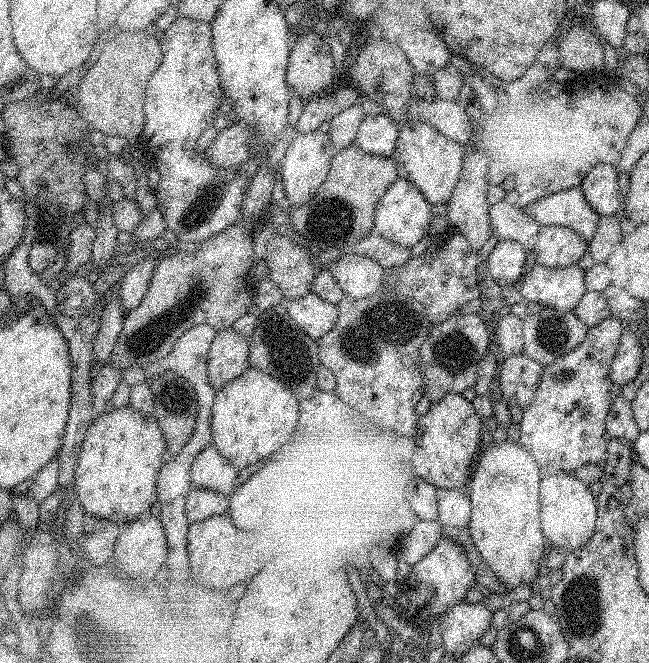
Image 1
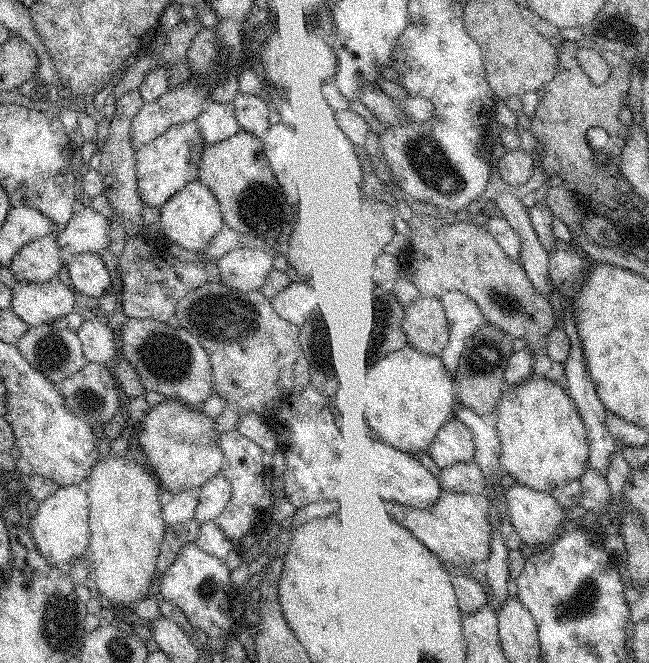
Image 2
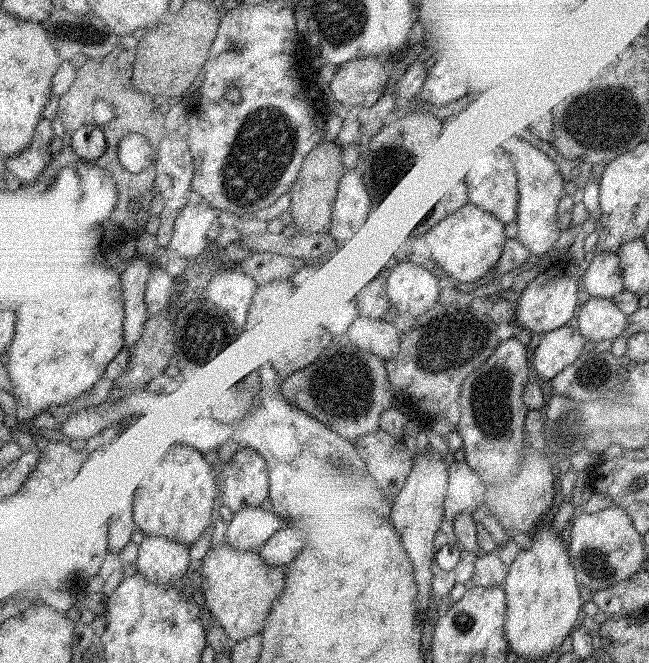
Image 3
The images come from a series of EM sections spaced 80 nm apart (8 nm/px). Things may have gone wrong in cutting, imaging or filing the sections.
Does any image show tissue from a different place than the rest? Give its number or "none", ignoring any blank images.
none

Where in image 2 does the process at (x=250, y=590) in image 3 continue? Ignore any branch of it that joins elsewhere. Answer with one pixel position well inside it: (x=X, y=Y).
(x=457, y=530)

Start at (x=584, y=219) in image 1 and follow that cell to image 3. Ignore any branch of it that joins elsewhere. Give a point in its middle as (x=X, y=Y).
(x=639, y=268)

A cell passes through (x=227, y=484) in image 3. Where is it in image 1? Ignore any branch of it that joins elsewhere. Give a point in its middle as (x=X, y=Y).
(x=212, y=472)

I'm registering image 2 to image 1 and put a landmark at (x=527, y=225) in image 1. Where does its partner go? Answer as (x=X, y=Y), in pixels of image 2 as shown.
(x=63, y=236)

